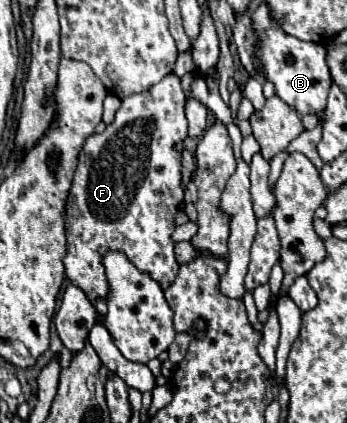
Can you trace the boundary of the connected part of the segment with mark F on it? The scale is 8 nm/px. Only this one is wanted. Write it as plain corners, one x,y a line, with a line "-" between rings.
168,74
158,84
154,84
150,90
122,98
122,106
116,112
114,122
108,124
102,134
92,134
90,138
86,138
86,146
82,148
82,158
78,158
78,170
74,172
74,182
72,182
72,188
70,188
70,198
66,202
66,240
68,240
68,252
66,252
66,258
64,258
64,266
66,266
66,278
74,286
78,286
90,298
92,304
96,304
98,298
102,298
102,300
108,298
110,286
106,286
106,272
104,272
104,264
102,264
102,254
108,254
110,250
118,250
118,252
126,254
130,258
130,262
134,262
134,266
138,266
138,270
142,270
144,274
150,274
150,278
154,278
162,286
162,290
166,290
166,286
170,286
170,282
174,282
174,278
178,276
180,264
174,258
176,242
172,240
172,232
176,230
174,218
176,218
178,206
184,202
184,188
182,188
182,144
188,138
188,120
184,116
184,104
186,104
186,96
182,92
180,78
174,76
174,74

